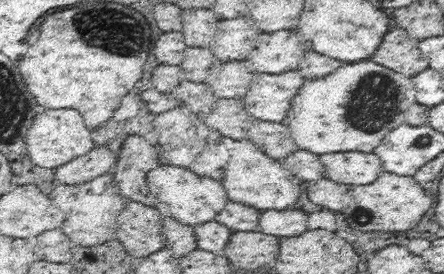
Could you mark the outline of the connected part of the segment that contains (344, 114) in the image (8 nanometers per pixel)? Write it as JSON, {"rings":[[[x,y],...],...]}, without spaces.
{"rings":[[[366,60],[360,64],[343,63],[336,72],[332,72],[332,76],[326,76],[320,80],[306,78],[301,88],[300,94],[294,96],[288,118],[285,118],[284,122],[288,120],[286,125],[290,128],[290,134],[296,140],[296,144],[302,150],[313,154],[344,153],[350,150],[373,153],[391,130],[405,123],[406,110],[416,102],[411,77],[390,70],[372,60]]]}

